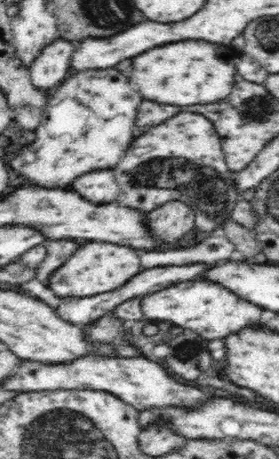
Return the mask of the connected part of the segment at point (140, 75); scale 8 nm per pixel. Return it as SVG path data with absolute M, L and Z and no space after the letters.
M185 40L135 56L129 80L145 100L161 104L165 102L173 106L211 104L231 94L235 84L235 66L231 62L231 50L227 46L217 46L201 40Z

